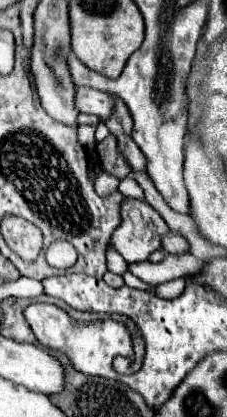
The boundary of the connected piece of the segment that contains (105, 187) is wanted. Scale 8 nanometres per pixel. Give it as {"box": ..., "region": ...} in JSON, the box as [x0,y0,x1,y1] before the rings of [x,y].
{"box":[94,172,120,196],"region":[[[100,172],[98,178],[96,178],[96,182],[94,182],[94,186],[96,186],[96,192],[100,196],[108,196],[108,194],[112,194],[112,192],[118,190],[118,182],[120,182],[118,178],[114,178],[114,176],[106,174],[106,172]]]}

